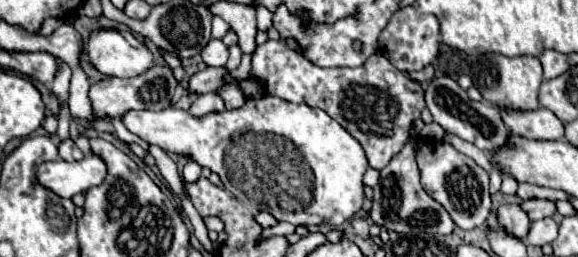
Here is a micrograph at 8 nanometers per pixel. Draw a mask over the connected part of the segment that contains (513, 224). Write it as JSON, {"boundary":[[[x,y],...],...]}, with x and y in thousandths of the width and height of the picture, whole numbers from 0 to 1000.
{"boundary":[[[896,798],[865,805],[862,852],[865,852],[865,875],[875,899],[886,899],[886,914],[893,914],[896,930],[910,930],[910,907],[913,907],[913,883],[917,883],[917,852],[907,837],[907,821],[900,821]]]}

